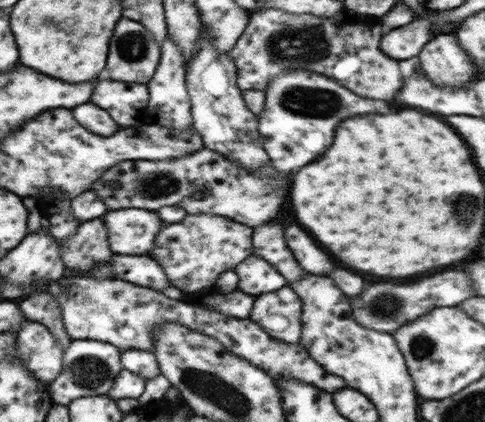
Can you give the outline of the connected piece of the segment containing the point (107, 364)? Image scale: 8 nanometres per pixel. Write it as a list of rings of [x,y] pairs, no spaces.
[[[72,340],[64,350],[61,372],[48,389],[54,403],[60,405],[85,396],[107,395],[121,369],[121,350],[116,346],[98,340]]]

